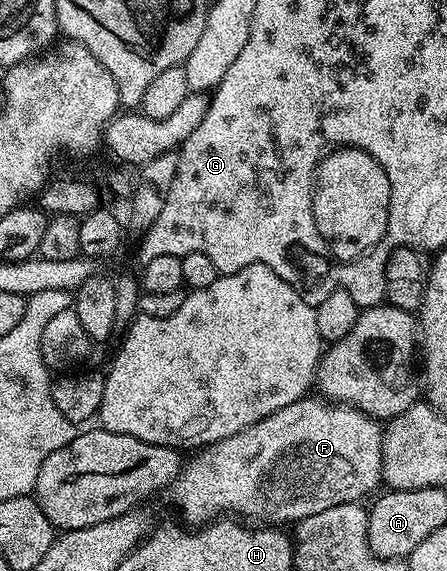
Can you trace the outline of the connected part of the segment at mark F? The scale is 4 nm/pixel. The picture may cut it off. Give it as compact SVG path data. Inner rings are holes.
M312 399L290 402L262 422L199 449L196 457L181 467L170 493L189 525L203 526L221 514L231 514L236 518L253 516L253 521L268 526L284 526L287 520L299 522L330 510L330 506L363 501L363 496L371 497L375 488L381 487L381 421L350 404Z

